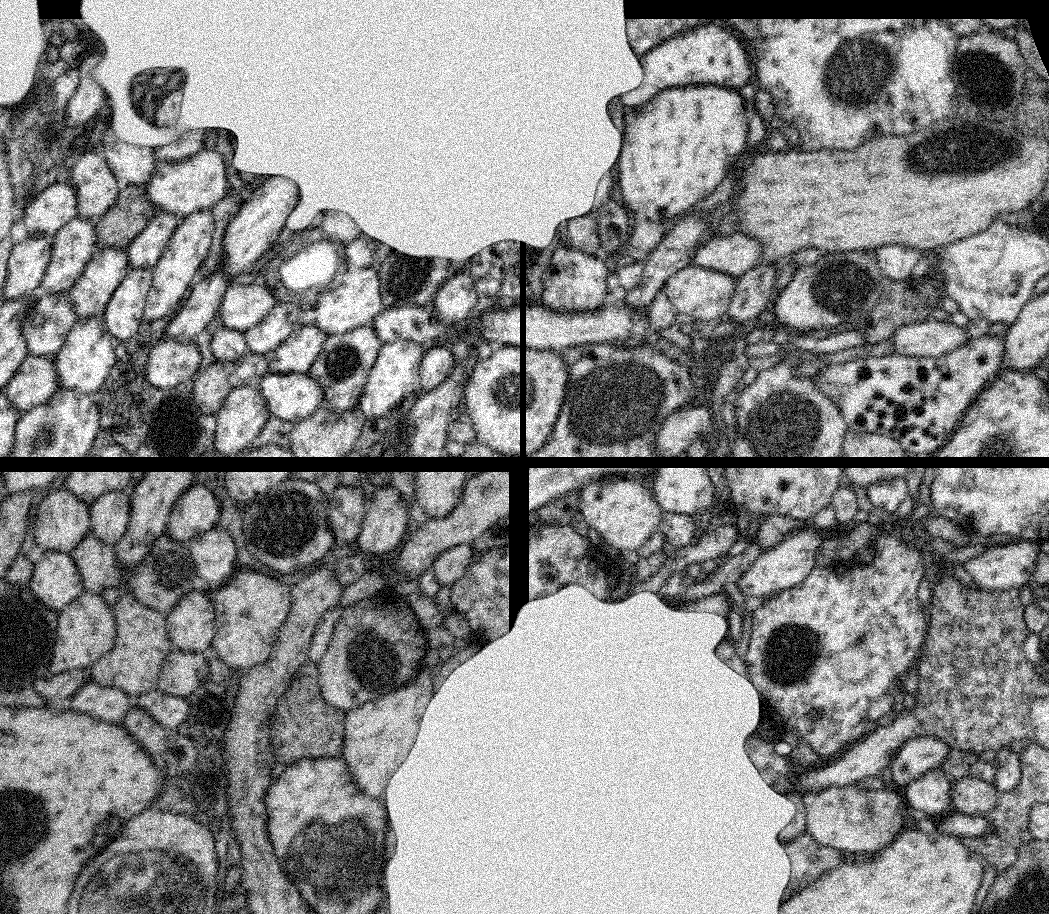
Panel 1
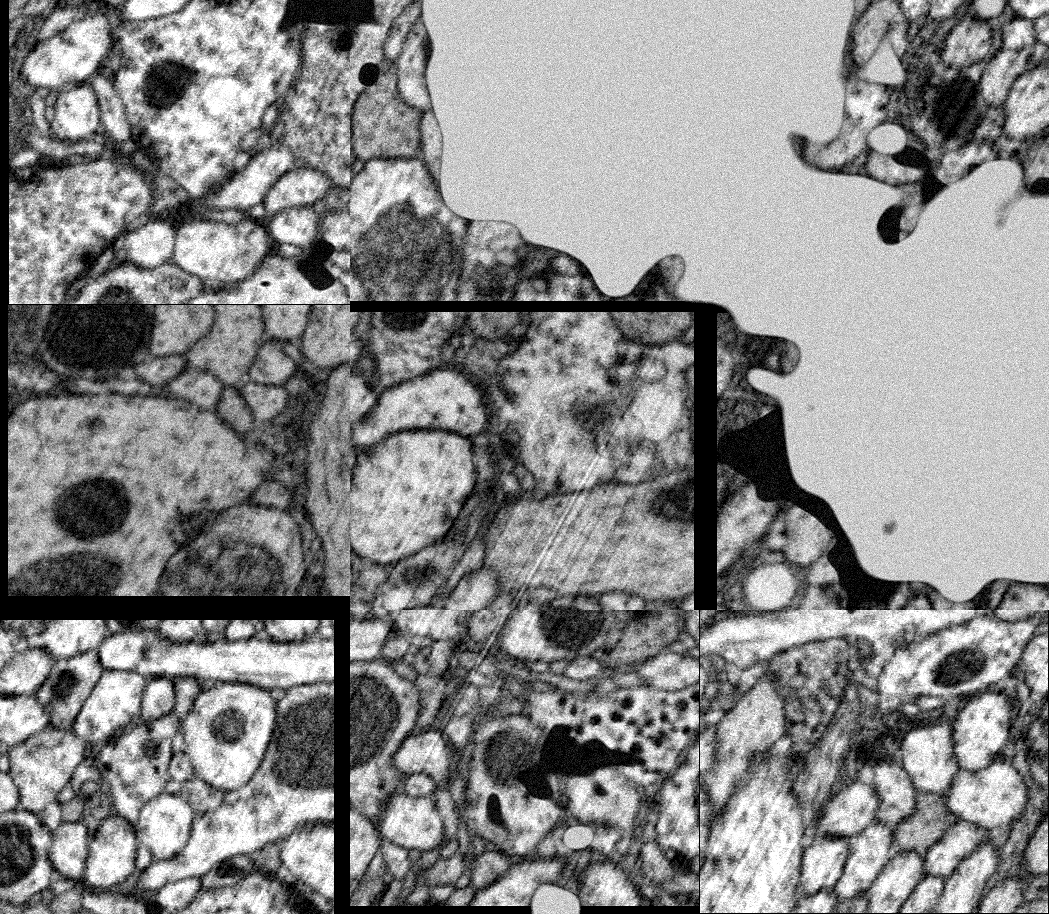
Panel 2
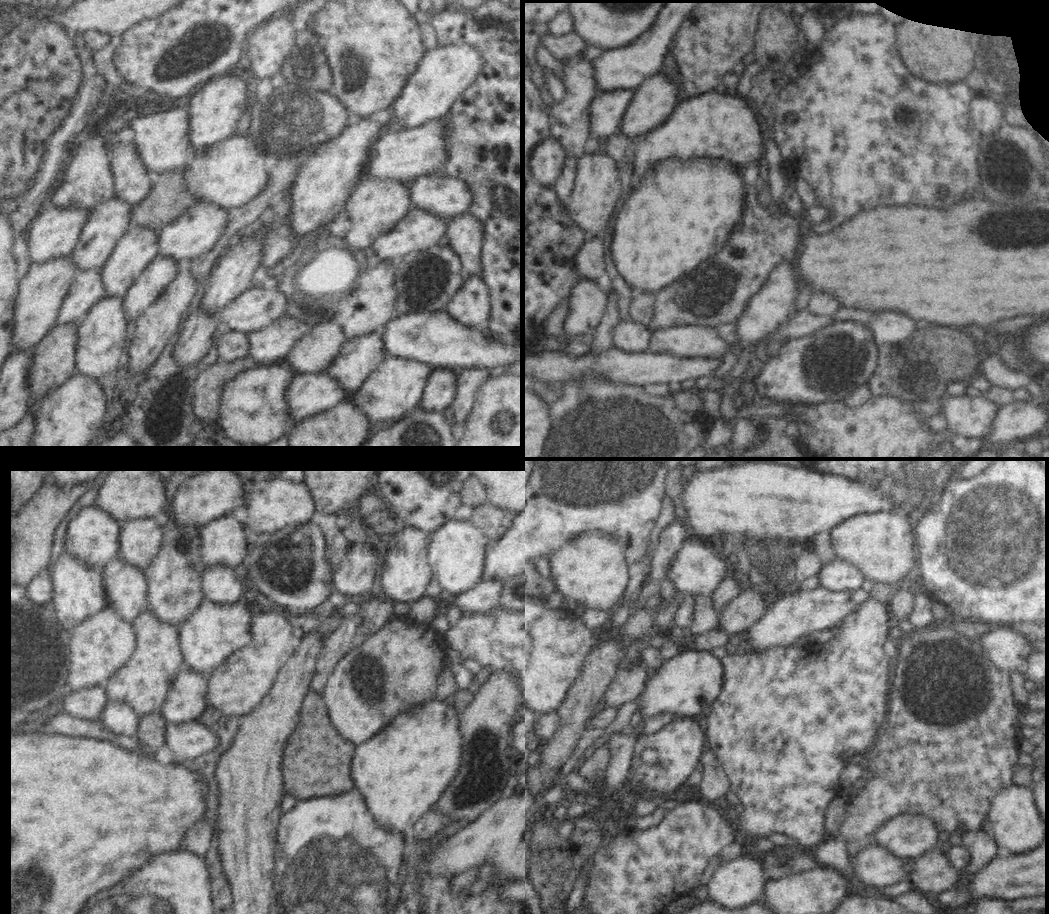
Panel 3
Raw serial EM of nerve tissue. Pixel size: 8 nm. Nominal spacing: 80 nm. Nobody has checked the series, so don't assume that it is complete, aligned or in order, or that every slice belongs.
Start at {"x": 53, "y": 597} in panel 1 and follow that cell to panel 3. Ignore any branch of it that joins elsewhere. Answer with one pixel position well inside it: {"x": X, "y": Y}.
{"x": 78, "y": 594}

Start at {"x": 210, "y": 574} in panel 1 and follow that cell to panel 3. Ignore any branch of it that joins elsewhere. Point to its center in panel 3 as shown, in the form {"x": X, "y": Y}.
{"x": 220, "y": 585}

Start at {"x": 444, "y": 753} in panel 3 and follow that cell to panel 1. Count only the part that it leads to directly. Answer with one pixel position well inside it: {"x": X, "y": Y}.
{"x": 387, "y": 744}

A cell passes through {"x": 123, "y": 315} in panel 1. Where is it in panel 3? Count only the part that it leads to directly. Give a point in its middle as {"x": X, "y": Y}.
{"x": 151, "y": 286}

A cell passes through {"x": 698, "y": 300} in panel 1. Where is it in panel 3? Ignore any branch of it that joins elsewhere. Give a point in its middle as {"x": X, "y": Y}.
{"x": 686, "y": 341}

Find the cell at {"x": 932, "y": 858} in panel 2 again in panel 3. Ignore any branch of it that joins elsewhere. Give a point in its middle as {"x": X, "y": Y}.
{"x": 199, "y": 229}

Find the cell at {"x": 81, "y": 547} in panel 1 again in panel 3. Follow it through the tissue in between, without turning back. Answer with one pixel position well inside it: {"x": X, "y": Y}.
{"x": 125, "y": 587}

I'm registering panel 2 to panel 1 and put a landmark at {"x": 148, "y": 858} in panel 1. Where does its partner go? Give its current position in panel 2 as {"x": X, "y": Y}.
{"x": 232, "y": 551}

